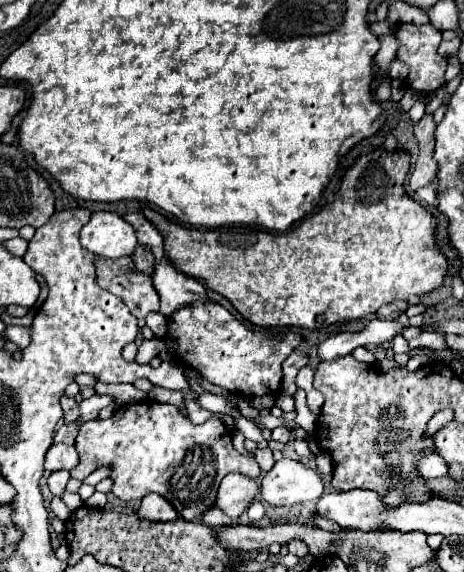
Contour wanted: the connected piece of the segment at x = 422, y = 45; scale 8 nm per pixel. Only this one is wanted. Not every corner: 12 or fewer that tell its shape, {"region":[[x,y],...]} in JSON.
{"region":[[399,24],[397,60],[413,92],[445,84],[447,58],[433,24]]}

